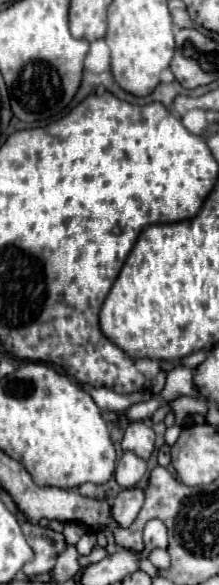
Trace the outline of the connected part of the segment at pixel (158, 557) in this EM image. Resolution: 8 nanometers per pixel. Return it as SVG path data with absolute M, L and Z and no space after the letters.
M162 549L152 551L150 561L152 561L158 569L168 569L168 567L170 567L170 557L168 557L168 553L166 553L166 551L162 551Z

